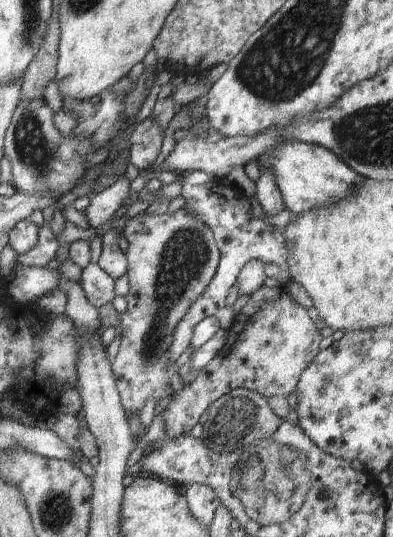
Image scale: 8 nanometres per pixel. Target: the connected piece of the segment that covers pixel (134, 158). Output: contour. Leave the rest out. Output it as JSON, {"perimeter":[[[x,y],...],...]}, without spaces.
{"perimeter":[[[150,117],[144,119],[131,135],[129,162],[141,172],[152,168],[160,154],[164,135],[165,133],[157,122],[154,122]]]}

